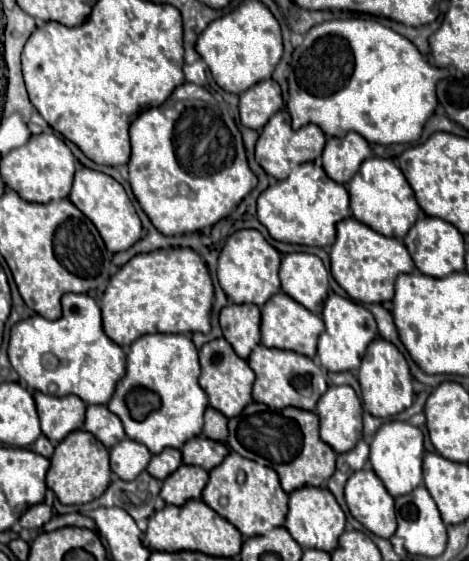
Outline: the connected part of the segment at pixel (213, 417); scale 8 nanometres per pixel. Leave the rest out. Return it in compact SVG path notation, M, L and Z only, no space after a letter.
M208 408L204 414L204 436L210 440L216 440L216 442L226 442L226 436L228 436L226 422L228 420L224 418L224 414Z

